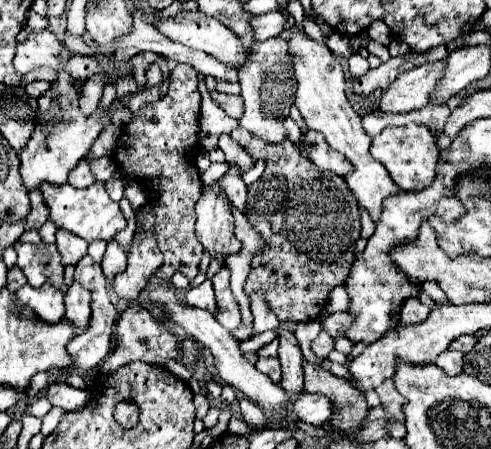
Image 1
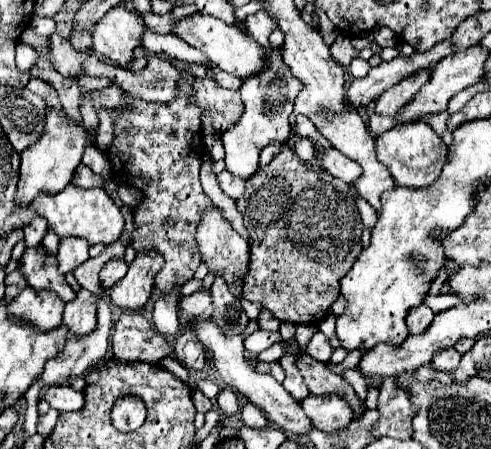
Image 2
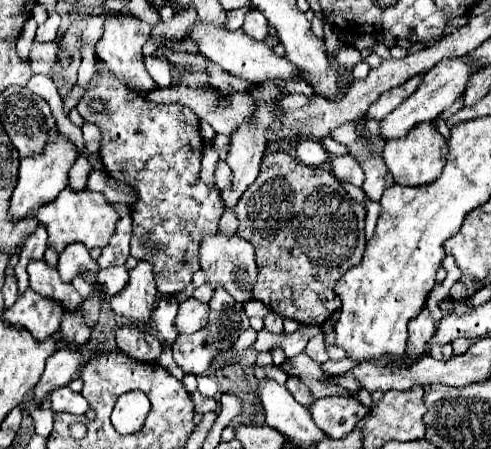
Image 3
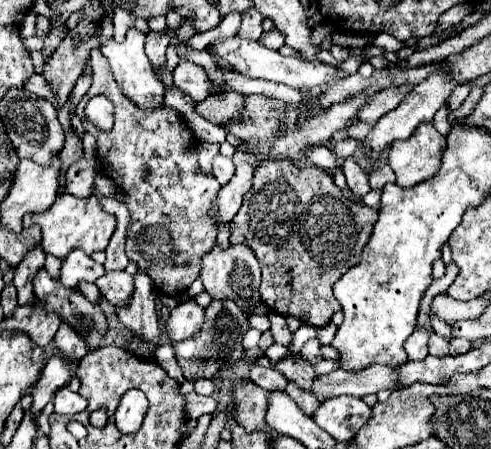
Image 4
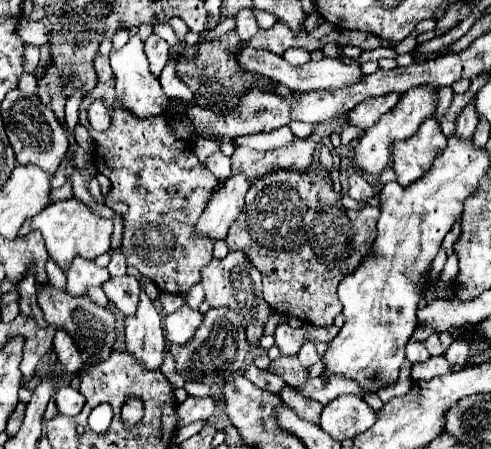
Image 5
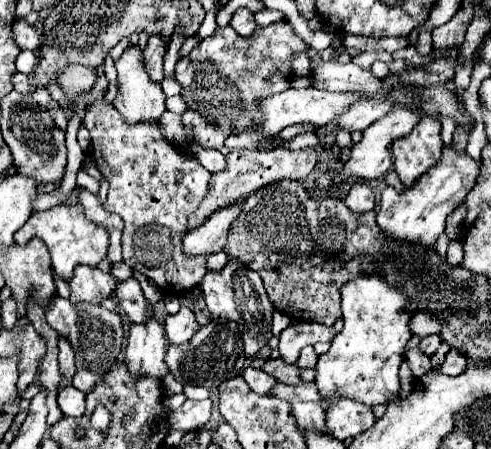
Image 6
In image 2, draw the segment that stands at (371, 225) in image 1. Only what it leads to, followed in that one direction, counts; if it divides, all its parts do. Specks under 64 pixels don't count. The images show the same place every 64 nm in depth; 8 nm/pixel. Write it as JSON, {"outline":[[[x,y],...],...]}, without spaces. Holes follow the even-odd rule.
{"outline":[[[355,193],[355,201],[358,210],[360,210],[360,214],[362,214],[362,222],[364,222],[364,226],[366,228],[372,228],[374,224],[376,224],[376,220],[378,220],[378,216],[376,216],[376,210],[368,204],[360,195]]]}

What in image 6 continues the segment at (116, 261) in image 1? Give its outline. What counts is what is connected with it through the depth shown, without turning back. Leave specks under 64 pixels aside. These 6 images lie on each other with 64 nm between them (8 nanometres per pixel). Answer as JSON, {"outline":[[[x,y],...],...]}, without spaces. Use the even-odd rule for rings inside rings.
{"outline":[[[136,278],[120,282],[114,298],[120,304],[120,308],[124,310],[124,314],[128,316],[128,320],[134,324],[144,324],[156,312],[156,308],[144,298],[142,288]]]}

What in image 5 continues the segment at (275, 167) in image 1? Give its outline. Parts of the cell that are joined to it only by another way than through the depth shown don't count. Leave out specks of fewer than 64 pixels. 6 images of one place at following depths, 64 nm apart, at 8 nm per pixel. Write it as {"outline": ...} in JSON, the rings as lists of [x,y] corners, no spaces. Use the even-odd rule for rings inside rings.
{"outline":[[[272,172],[272,176],[264,176],[256,180],[248,194],[244,212],[228,230],[228,250],[240,250],[248,256],[248,260],[262,272],[264,280],[264,300],[284,316],[294,316],[306,324],[314,326],[332,326],[334,318],[340,314],[340,300],[336,288],[344,276],[354,272],[364,256],[370,252],[376,240],[376,220],[378,210],[374,206],[366,206],[356,210],[354,216],[350,210],[344,210],[340,204],[340,194],[328,186],[320,172]]]}

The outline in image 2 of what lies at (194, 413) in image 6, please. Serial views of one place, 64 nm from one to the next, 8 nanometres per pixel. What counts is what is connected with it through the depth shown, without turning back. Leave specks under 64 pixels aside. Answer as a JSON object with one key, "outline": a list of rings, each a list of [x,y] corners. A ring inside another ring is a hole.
{"outline":[[[194,390],[194,392],[192,392],[192,402],[194,402],[194,406],[196,406],[198,412],[208,412],[208,410],[212,410],[212,400],[206,398],[200,390]]]}

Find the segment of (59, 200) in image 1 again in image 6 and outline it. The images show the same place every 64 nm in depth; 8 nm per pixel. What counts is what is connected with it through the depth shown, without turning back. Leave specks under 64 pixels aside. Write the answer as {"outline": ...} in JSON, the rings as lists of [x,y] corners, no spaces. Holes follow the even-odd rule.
{"outline":[[[82,204],[54,206],[54,208],[44,210],[44,212],[34,212],[28,218],[28,222],[16,232],[14,242],[26,244],[32,238],[40,238],[46,244],[46,248],[52,256],[54,274],[66,282],[72,280],[74,268],[80,264],[96,268],[106,258],[106,250],[108,250],[108,232],[104,232],[104,228],[96,228],[96,224],[92,224],[84,218]]]}

